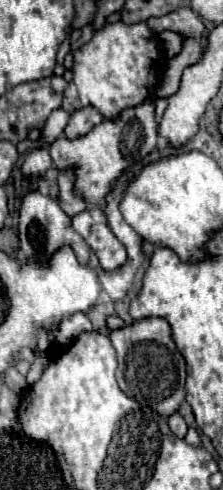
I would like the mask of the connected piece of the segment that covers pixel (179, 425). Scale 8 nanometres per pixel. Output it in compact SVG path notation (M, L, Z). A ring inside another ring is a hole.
M176 412L174 416L170 416L170 418L168 418L168 426L170 426L170 430L172 430L172 434L174 434L176 438L184 438L184 436L186 436L188 426L186 426L184 418L182 418L178 412Z

